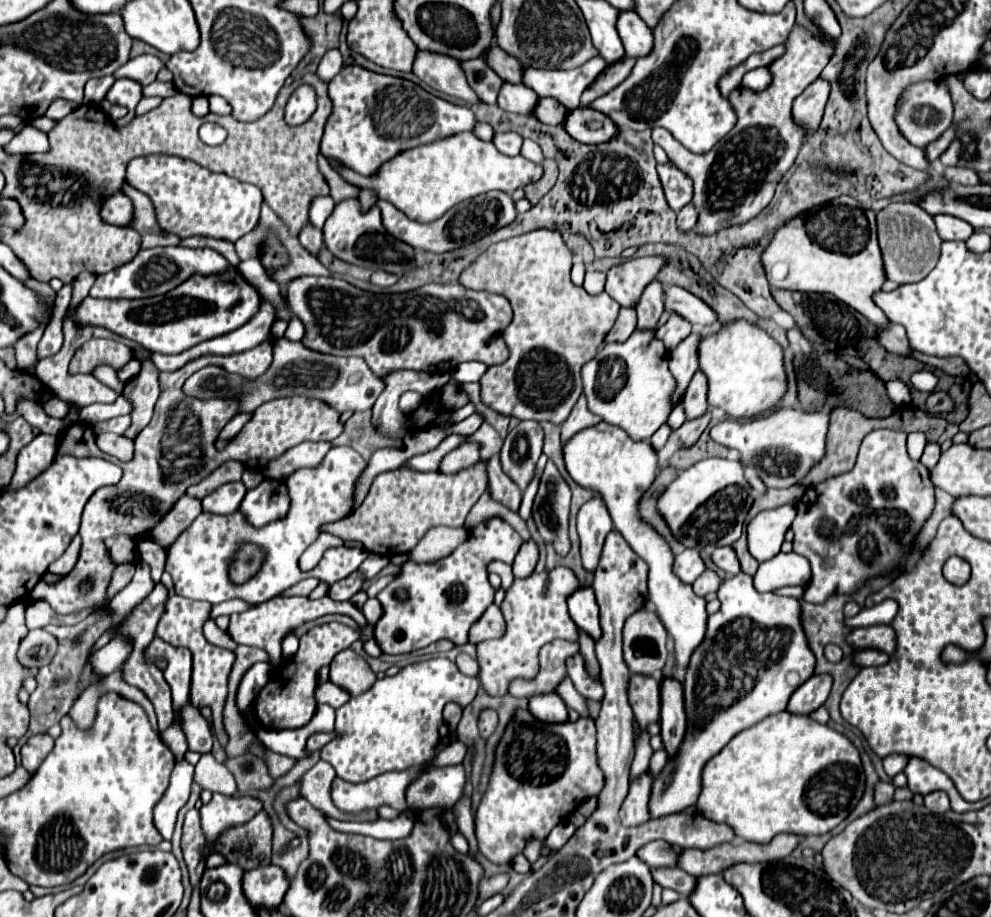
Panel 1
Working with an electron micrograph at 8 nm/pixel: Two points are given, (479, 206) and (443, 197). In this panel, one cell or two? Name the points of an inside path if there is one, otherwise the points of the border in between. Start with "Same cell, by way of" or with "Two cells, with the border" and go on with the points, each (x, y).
Two cells, with the border (389, 201), (412, 221), (429, 223), (439, 219), (448, 209), (452, 209), (452, 207), (466, 199), (473, 199), (490, 191), (503, 191), (510, 195)

